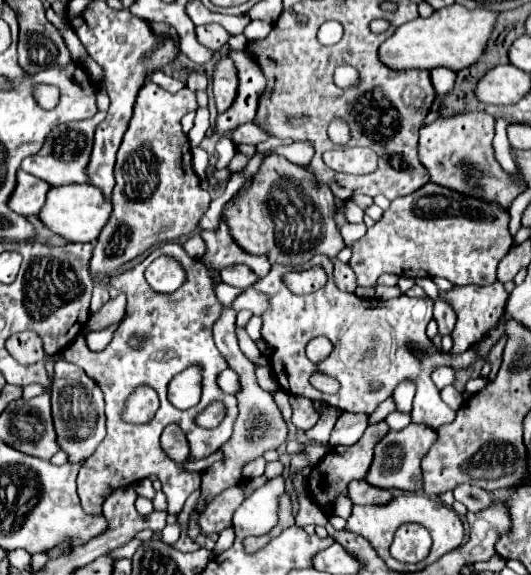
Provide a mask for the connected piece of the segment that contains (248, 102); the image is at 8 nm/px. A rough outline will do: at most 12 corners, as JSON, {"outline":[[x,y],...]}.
{"outline":[[231,52],[239,72],[233,106],[217,118],[219,134],[251,122],[265,90],[261,66]]}

